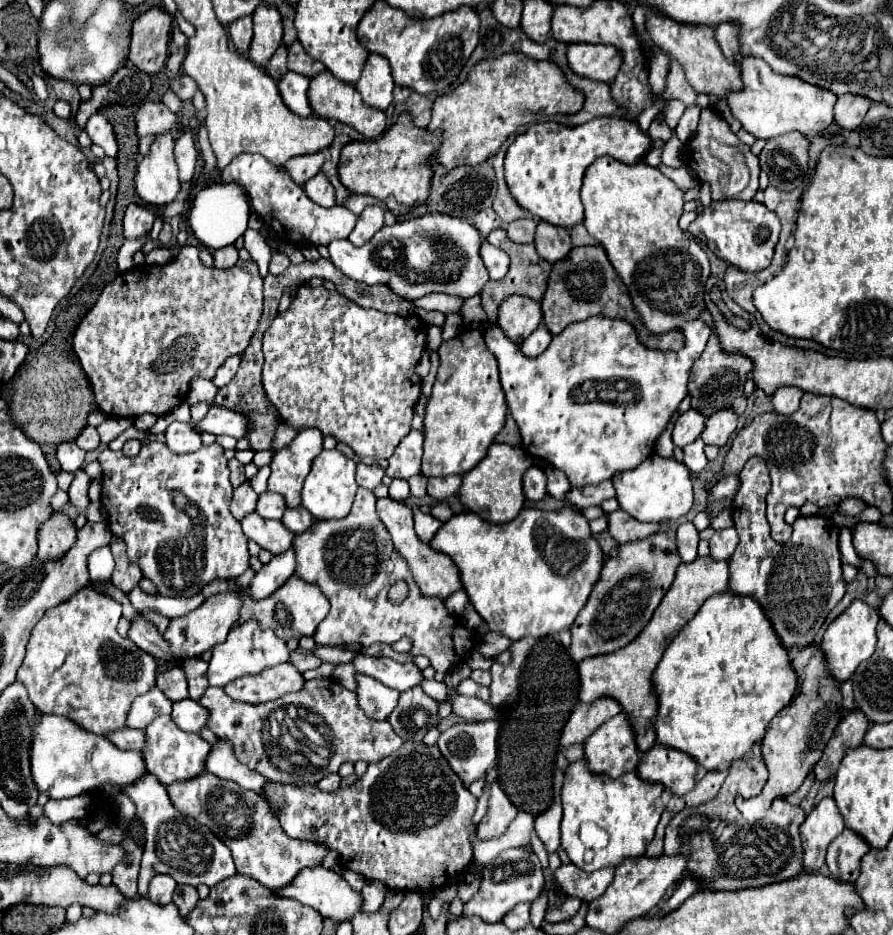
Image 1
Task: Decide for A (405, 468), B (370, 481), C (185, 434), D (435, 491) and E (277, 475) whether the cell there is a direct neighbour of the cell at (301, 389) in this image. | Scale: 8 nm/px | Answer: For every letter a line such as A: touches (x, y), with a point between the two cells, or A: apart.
A: touches (398, 443)
B: touches (366, 461)
C: apart
D: apart
E: touches (313, 427)

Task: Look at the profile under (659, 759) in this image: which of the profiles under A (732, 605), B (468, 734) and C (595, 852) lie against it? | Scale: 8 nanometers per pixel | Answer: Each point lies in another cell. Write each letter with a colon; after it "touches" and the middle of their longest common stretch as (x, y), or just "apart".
A: touches (680, 750)
B: apart
C: touches (649, 781)

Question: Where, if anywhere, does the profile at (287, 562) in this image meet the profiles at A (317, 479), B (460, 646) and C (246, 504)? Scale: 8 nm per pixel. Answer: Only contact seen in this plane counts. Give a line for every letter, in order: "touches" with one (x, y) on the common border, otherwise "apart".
A: apart
B: touches (294, 559)
C: apart

